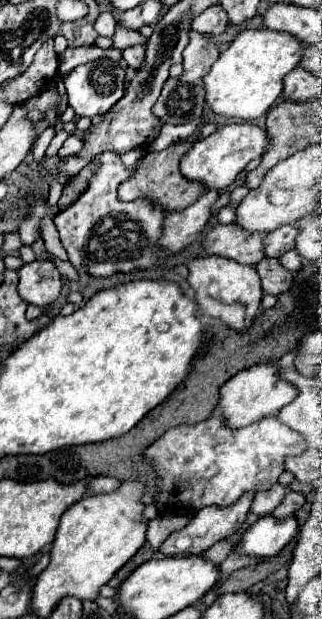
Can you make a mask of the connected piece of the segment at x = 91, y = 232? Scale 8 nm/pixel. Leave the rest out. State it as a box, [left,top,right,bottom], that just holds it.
[54,152,164,278]

